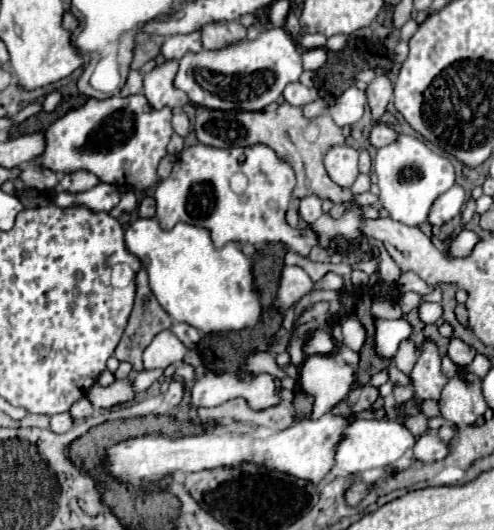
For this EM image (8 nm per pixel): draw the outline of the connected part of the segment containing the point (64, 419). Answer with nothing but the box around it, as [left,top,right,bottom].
[51,414,73,434]

